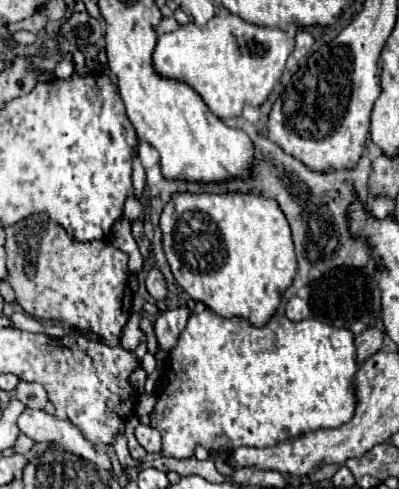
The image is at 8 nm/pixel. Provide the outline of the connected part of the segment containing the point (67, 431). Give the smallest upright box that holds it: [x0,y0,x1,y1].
[19,410,111,470]

